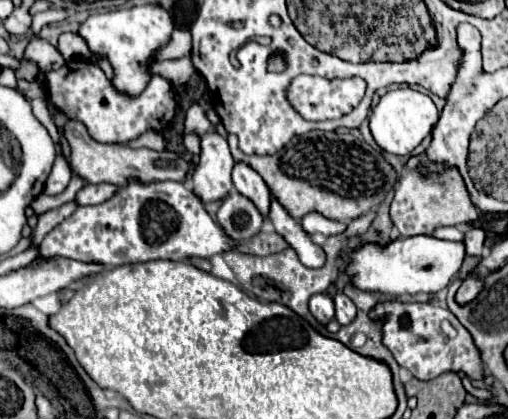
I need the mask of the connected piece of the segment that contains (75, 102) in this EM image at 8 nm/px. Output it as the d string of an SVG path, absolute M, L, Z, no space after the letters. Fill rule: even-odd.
M67 61L61 69L45 73L45 81L49 101L69 119L81 121L89 129L89 135L101 143L127 144L129 139L135 139L149 129L167 125L177 107L173 85L161 75L151 75L141 95L133 97L115 91L103 69L91 61Z

